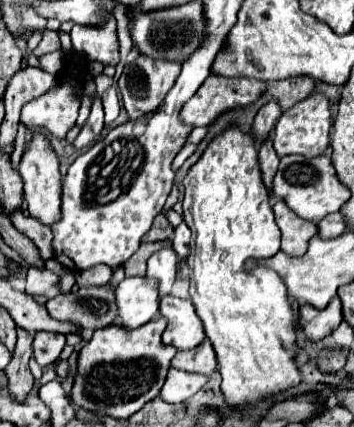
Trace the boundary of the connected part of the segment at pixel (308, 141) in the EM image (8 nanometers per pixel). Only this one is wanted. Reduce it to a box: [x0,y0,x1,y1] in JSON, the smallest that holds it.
[274,94,332,158]

